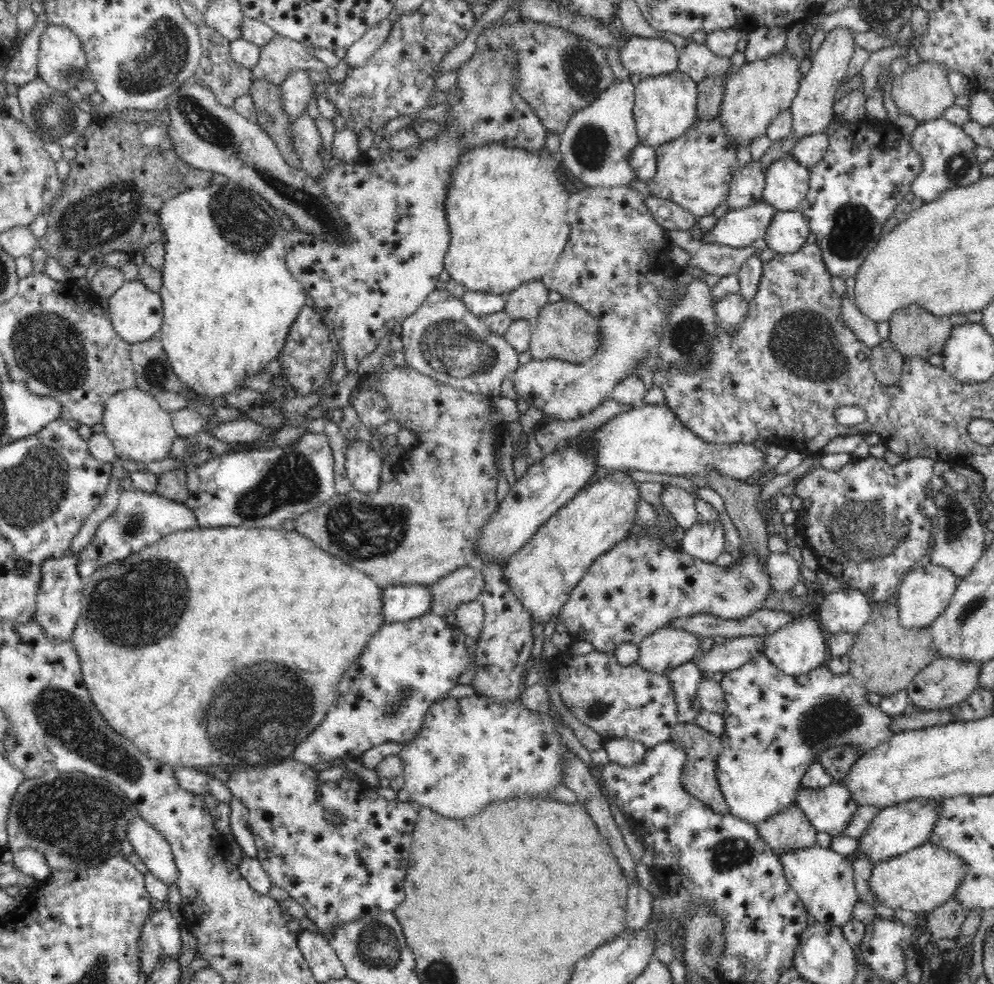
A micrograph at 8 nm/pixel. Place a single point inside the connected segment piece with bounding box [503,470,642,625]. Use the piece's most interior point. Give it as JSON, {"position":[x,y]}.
{"position":[542,575]}

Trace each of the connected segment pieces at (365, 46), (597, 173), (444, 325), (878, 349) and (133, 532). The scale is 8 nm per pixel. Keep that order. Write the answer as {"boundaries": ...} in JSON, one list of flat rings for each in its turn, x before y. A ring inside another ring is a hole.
{"boundaries":[[[386,18,368,30,357,42,354,42,347,52,348,67,356,68,368,61,368,58,386,42,392,26,393,23]],[[616,80,590,106,580,109,561,132,560,154,566,173,586,187,620,187,637,179,631,155,638,146,636,121,633,115,635,88,630,80]],[[447,289,436,290,428,294,427,299,401,322,402,352,408,367,420,374,428,375,441,383,464,389,471,393,480,393,490,397,500,396,502,380,514,372,520,364,519,354,512,345,498,333,490,330,483,317,472,314,460,297,454,297]],[[890,339,883,340,871,348,871,369,883,385,895,385,900,380,905,358]],[[133,488,124,490,120,493,116,511,100,524,90,543,83,548,79,556,78,575,86,584,96,570,128,558,144,547,162,540,168,534,197,528,196,514,192,513,186,504,172,501,166,496,148,494]]]}

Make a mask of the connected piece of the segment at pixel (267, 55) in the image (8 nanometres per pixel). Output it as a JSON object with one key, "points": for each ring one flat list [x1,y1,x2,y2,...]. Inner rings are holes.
{"points":[[280,34,261,49,259,63,251,69,253,81,282,85,290,73,303,69,317,77,327,73,323,59,309,53,306,44,282,37]]}

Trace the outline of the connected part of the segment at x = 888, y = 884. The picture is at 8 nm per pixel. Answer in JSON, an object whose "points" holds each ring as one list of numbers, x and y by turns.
{"points":[[931,842,921,844,904,854,875,863,868,884,874,898,892,910,910,910,916,915,932,912,953,898,957,886,965,875,964,863,955,852,934,846]]}

